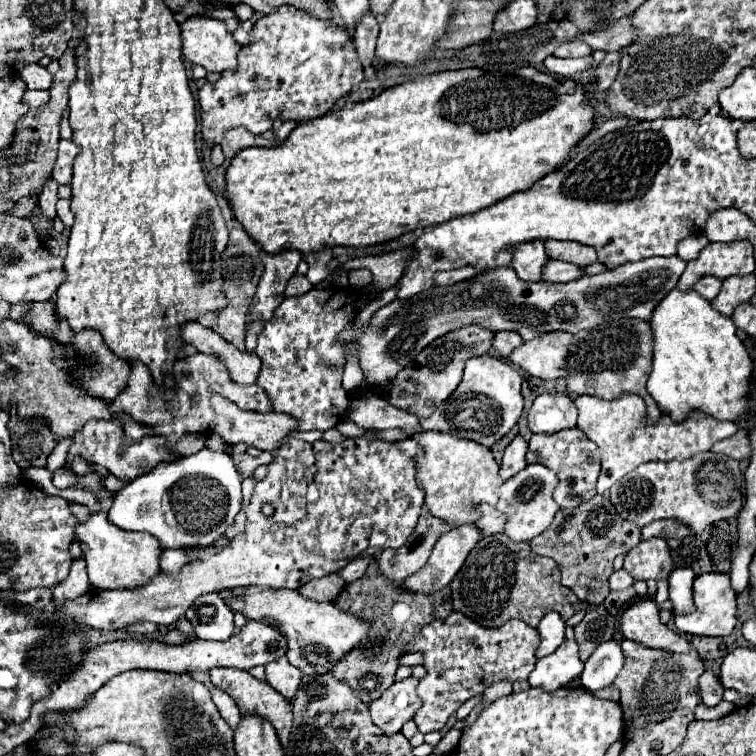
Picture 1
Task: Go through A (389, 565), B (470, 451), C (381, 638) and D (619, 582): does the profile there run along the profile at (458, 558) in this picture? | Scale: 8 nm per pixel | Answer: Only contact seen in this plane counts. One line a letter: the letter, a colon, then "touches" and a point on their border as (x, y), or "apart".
A: touches (427, 558)
B: touches (463, 524)
C: touches (420, 593)
D: apart

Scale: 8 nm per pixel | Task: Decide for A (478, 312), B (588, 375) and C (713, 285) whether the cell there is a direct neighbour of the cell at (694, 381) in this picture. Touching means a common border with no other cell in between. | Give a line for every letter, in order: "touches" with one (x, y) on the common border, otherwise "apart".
A: touches (659, 300)
B: touches (650, 370)
C: touches (701, 295)

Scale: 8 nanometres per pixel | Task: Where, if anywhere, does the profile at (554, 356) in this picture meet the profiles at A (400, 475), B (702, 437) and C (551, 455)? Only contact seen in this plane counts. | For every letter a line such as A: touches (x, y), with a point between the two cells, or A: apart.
A: apart
B: apart
C: apart

